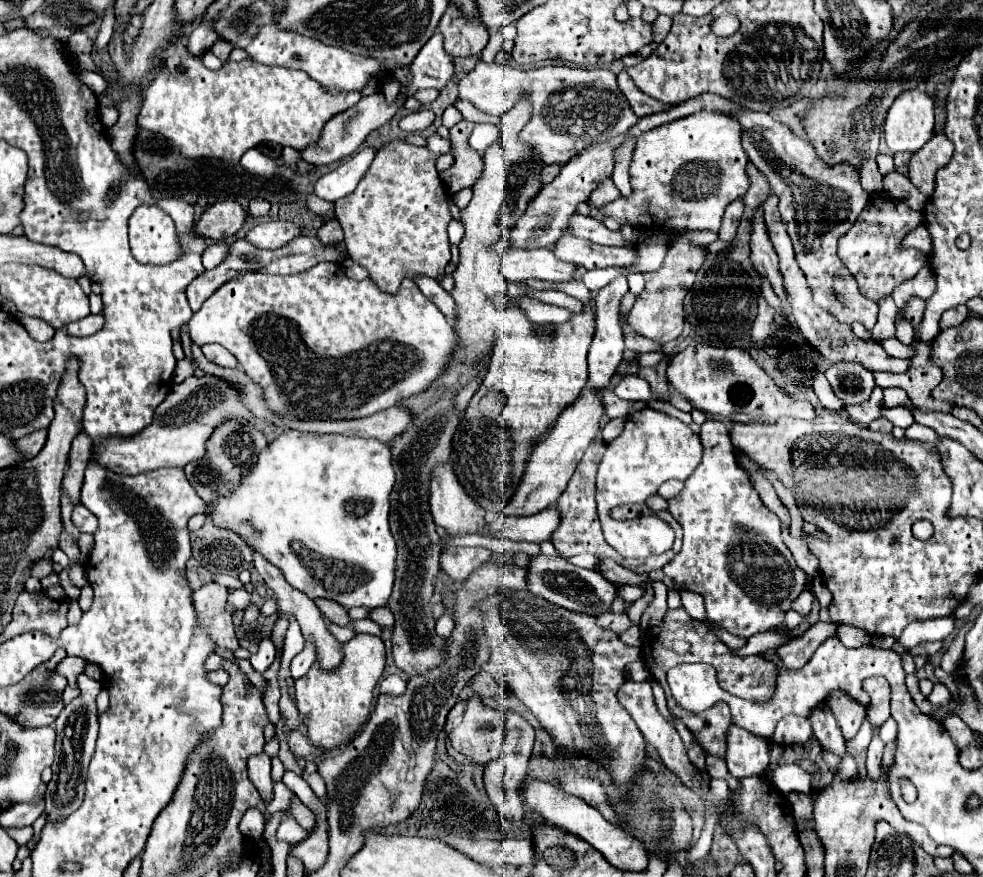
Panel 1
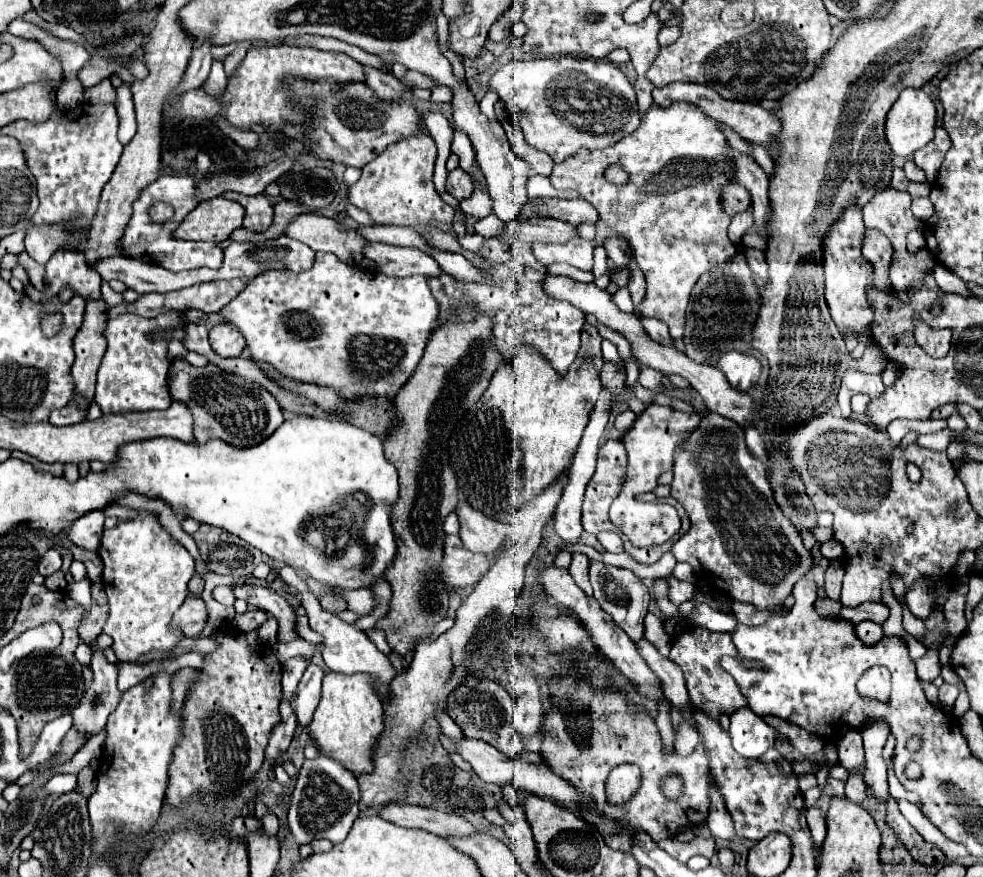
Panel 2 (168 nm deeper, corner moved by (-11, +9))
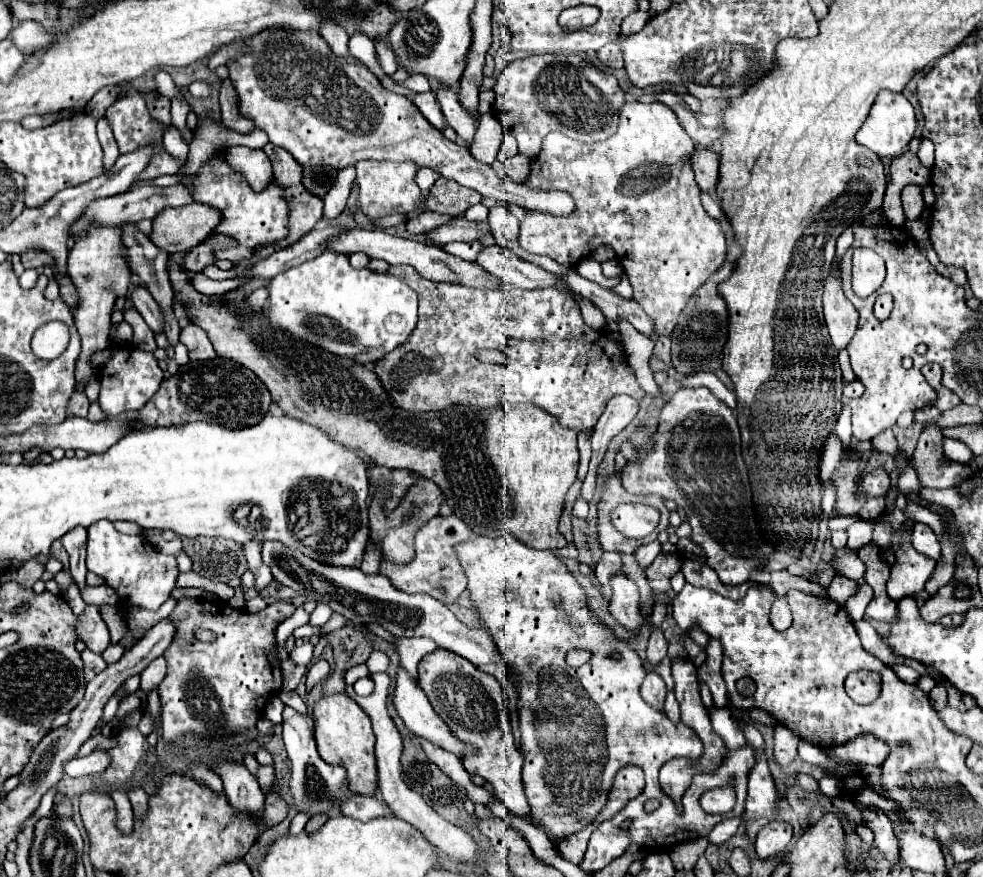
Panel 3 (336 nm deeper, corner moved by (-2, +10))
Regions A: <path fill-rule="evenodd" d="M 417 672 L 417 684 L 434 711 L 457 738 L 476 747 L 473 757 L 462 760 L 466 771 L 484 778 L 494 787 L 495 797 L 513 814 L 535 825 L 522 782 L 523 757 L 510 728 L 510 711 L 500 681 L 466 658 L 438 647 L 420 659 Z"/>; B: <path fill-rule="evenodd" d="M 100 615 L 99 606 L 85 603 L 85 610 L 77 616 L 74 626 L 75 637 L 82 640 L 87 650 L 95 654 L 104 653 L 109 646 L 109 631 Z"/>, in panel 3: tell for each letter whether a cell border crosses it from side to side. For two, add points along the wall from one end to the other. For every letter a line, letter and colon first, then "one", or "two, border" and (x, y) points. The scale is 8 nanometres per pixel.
A: one
B: one

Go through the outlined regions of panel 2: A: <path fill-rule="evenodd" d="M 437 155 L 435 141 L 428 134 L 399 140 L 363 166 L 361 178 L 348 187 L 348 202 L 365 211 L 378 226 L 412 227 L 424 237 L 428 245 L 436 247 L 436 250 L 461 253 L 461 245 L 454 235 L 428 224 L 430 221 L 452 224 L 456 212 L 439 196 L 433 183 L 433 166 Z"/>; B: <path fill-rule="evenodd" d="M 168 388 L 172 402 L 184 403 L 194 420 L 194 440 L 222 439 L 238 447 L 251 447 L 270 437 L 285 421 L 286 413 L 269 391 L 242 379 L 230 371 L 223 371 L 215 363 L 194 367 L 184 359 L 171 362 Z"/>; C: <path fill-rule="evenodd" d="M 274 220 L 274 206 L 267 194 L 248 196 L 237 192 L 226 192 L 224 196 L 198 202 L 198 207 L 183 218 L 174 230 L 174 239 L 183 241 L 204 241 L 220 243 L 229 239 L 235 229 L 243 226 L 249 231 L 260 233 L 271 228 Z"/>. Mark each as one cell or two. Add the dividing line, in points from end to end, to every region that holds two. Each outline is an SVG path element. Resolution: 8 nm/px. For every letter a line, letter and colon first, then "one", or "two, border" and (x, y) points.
A: one
B: one
C: two, border (223, 196), (235, 200), (244, 209), (242, 225)

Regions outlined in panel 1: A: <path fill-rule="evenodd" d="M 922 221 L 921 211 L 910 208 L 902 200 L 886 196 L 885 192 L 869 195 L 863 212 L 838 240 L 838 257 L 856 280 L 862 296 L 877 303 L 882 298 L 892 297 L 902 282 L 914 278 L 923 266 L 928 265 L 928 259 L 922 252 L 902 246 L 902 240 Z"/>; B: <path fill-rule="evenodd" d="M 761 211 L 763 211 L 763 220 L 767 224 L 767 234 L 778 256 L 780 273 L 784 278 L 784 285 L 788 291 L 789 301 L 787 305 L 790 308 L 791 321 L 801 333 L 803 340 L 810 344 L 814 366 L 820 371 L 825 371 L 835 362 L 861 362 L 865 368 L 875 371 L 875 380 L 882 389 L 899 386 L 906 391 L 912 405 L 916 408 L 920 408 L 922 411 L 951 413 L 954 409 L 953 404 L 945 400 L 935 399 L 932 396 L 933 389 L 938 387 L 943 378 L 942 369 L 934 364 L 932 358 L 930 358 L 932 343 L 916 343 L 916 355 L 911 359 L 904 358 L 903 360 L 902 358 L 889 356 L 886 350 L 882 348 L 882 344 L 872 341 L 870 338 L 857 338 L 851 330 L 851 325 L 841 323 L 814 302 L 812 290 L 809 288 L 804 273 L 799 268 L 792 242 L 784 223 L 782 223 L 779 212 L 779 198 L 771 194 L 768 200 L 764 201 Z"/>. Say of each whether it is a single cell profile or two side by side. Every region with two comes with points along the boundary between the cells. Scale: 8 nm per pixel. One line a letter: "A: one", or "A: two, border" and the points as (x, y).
A: one
B: two, border (911, 359), (911, 365), (905, 373), (875, 372)

